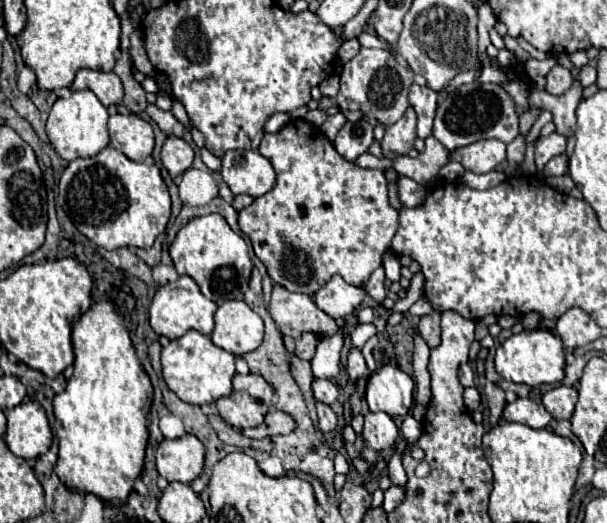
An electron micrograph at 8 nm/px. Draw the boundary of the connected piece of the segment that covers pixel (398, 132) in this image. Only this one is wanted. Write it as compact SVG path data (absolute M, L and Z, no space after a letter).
M409 107L407 113L403 115L403 119L399 119L395 125L389 125L385 129L383 155L389 159L395 159L399 155L407 155L413 149L415 125L417 125L417 117L415 117L415 111Z

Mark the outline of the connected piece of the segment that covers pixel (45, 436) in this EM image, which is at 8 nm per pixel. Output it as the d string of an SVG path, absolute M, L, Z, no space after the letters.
M27 399L7 413L5 441L17 457L35 459L47 453L51 437L45 409L37 401Z

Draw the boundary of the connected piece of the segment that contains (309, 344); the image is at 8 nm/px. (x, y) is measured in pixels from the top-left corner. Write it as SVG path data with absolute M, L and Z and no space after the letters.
M303 333L301 339L295 341L295 347L293 347L293 353L303 359L303 361L311 361L311 357L315 355L315 347L319 343L319 335L317 333Z

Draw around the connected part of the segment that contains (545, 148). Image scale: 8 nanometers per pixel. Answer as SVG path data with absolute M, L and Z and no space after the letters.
M551 133L549 137L539 139L537 145L535 145L535 165L537 165L537 169L541 171L543 165L551 157L565 153L565 145L567 145L567 137L559 135L559 133Z

